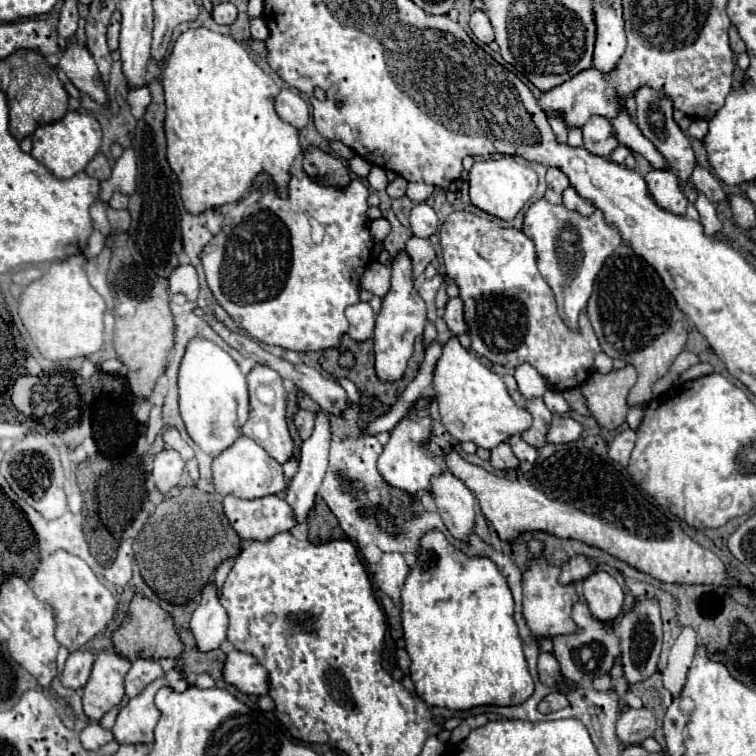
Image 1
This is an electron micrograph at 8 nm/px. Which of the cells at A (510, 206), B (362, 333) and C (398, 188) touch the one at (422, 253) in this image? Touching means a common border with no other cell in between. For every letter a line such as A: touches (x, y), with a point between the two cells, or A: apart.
A: apart
B: apart
C: apart

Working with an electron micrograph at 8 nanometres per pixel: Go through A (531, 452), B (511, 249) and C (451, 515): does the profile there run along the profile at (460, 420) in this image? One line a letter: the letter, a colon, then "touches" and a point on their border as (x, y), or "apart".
A: touches (513, 434)
B: touches (477, 354)
C: apart

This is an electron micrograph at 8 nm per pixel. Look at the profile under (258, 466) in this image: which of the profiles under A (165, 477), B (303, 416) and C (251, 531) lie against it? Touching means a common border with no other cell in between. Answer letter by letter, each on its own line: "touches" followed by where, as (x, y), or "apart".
A: apart
B: apart
C: touches (251, 498)

